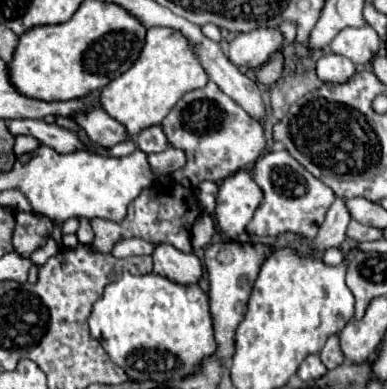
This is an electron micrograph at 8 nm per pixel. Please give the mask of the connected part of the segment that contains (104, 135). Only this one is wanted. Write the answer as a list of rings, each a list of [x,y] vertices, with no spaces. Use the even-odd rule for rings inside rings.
[[[94,106],[86,112],[76,112],[72,118],[84,130],[84,134],[100,148],[110,148],[128,138],[126,128],[122,128],[122,124],[118,124],[116,120],[110,120],[110,116],[106,116],[100,106]]]

